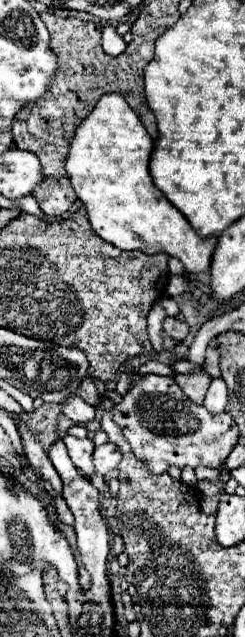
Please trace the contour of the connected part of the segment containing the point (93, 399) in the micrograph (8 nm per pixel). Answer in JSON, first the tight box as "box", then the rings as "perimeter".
{"box":[79,377,99,405],"perimeter":[[[87,377],[83,383],[81,383],[81,387],[79,387],[79,397],[83,397],[89,405],[97,405],[99,403],[99,395],[97,395],[97,389],[95,389],[95,385],[93,385],[93,381]]]}

